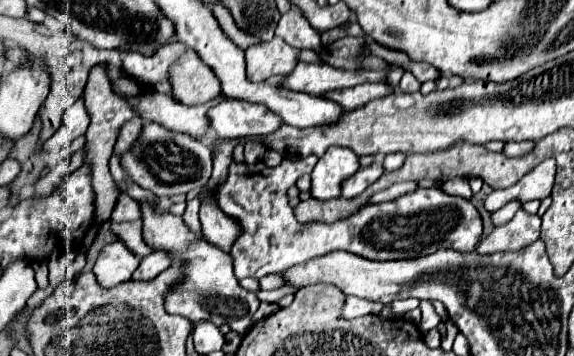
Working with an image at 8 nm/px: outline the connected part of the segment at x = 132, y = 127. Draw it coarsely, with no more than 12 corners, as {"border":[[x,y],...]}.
{"border":[[129,119],[117,135],[115,153],[123,155],[137,139],[143,121]]}

